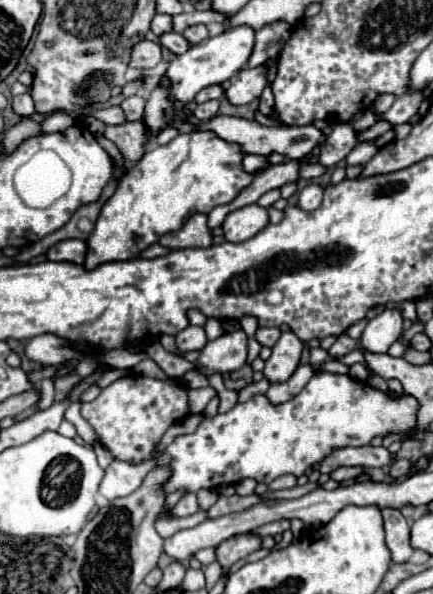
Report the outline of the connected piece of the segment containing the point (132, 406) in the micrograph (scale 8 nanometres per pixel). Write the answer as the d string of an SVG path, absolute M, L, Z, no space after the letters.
M144 375L122 377L102 389L94 401L82 403L82 417L92 425L100 437L100 443L112 453L114 459L132 465L148 461L168 427L180 423L188 415L188 389L184 385L172 385L168 381Z

